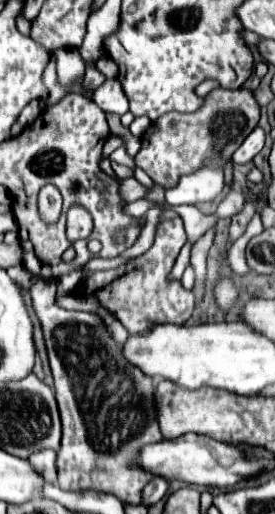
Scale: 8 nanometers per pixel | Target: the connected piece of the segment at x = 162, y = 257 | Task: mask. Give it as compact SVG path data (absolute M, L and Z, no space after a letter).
M180 217L162 221L156 231L154 245L140 257L128 261L126 265L112 271L98 271L84 285L78 285L80 295L94 295L100 303L132 333L146 333L158 323L178 323L184 325L194 311L194 293L186 291L182 283L168 283L168 275L180 249L186 243L186 233Z

